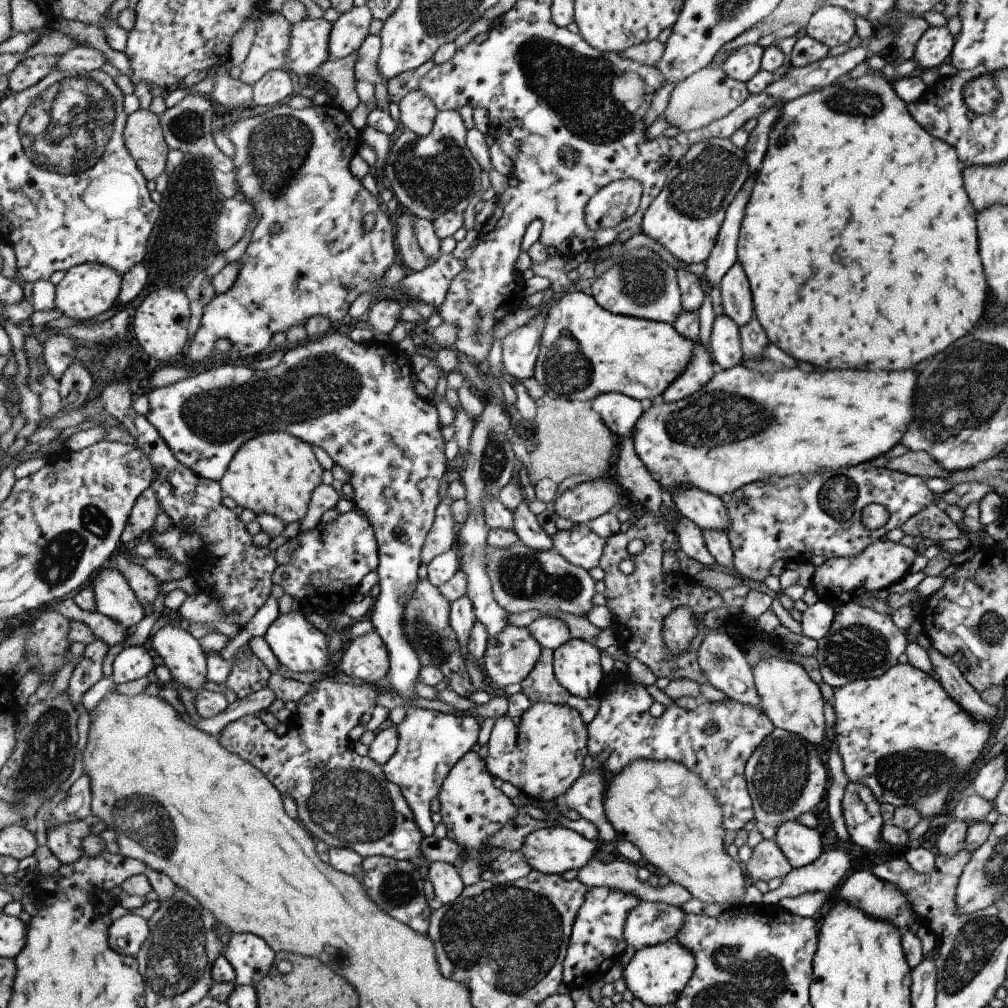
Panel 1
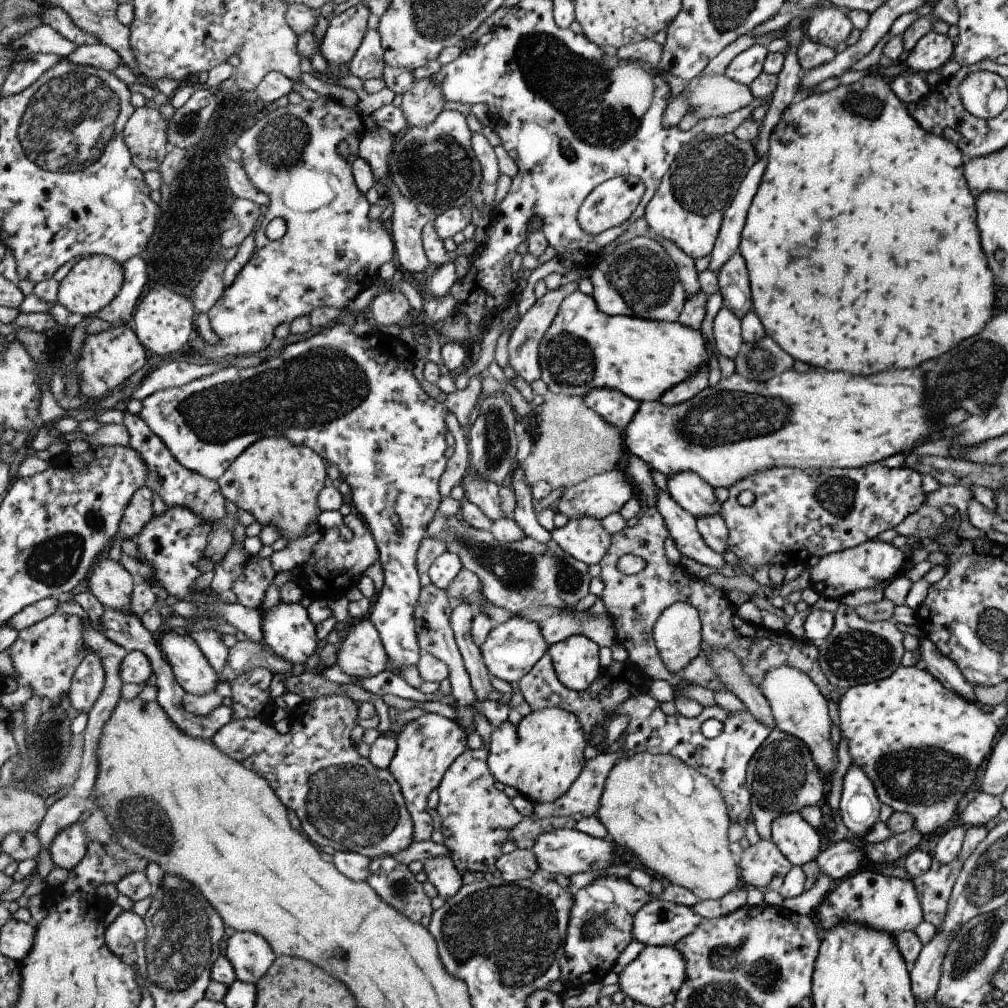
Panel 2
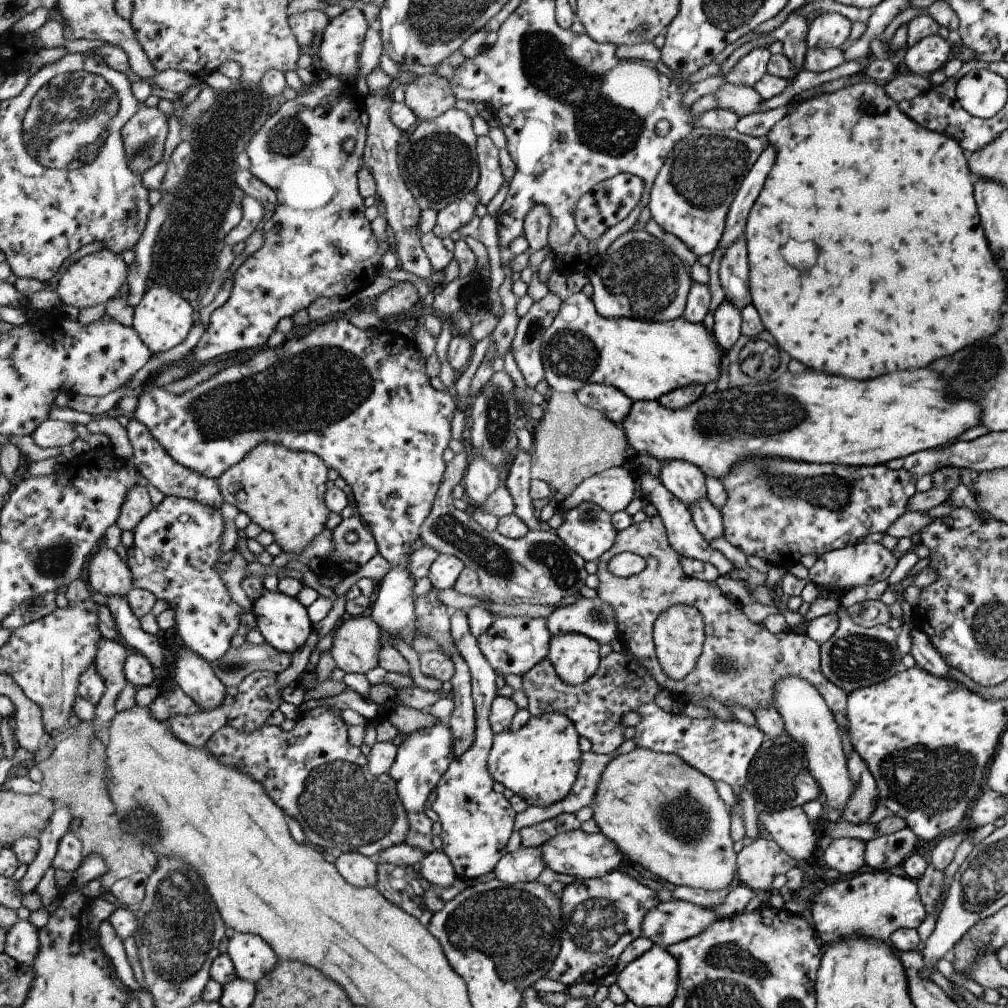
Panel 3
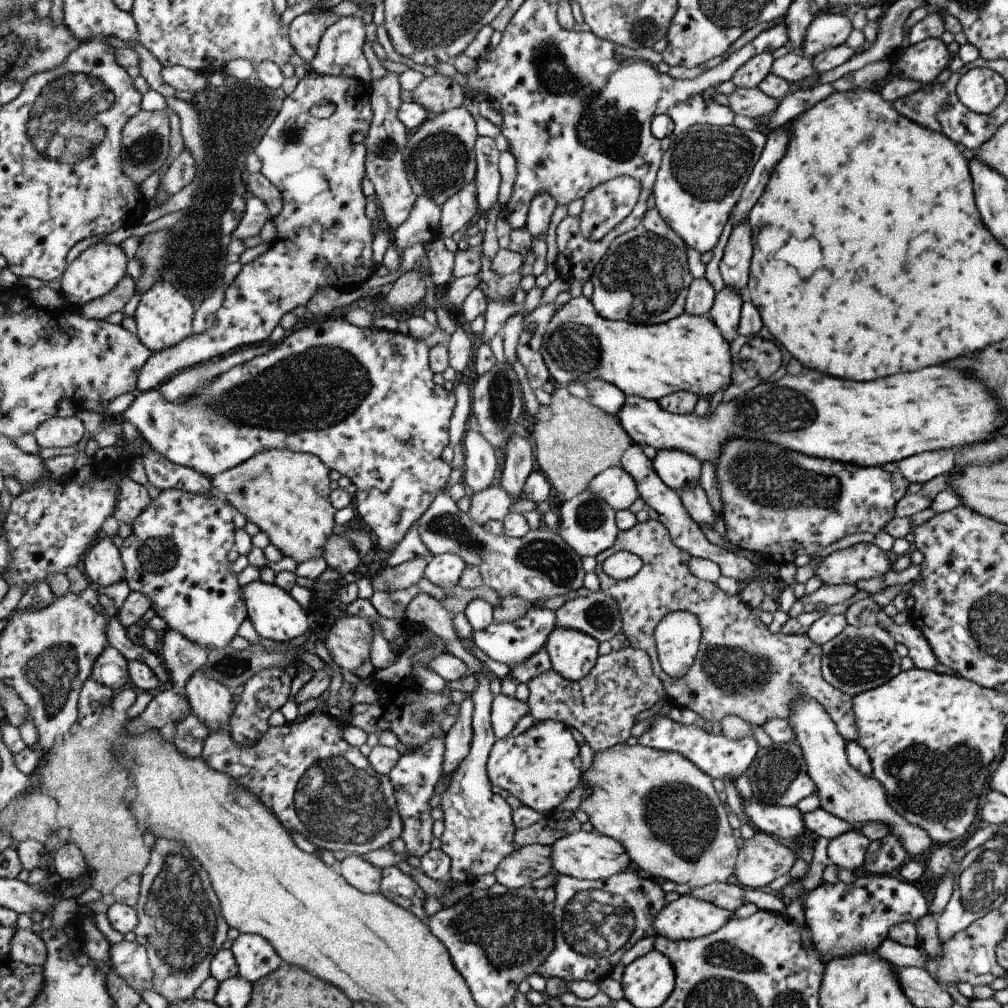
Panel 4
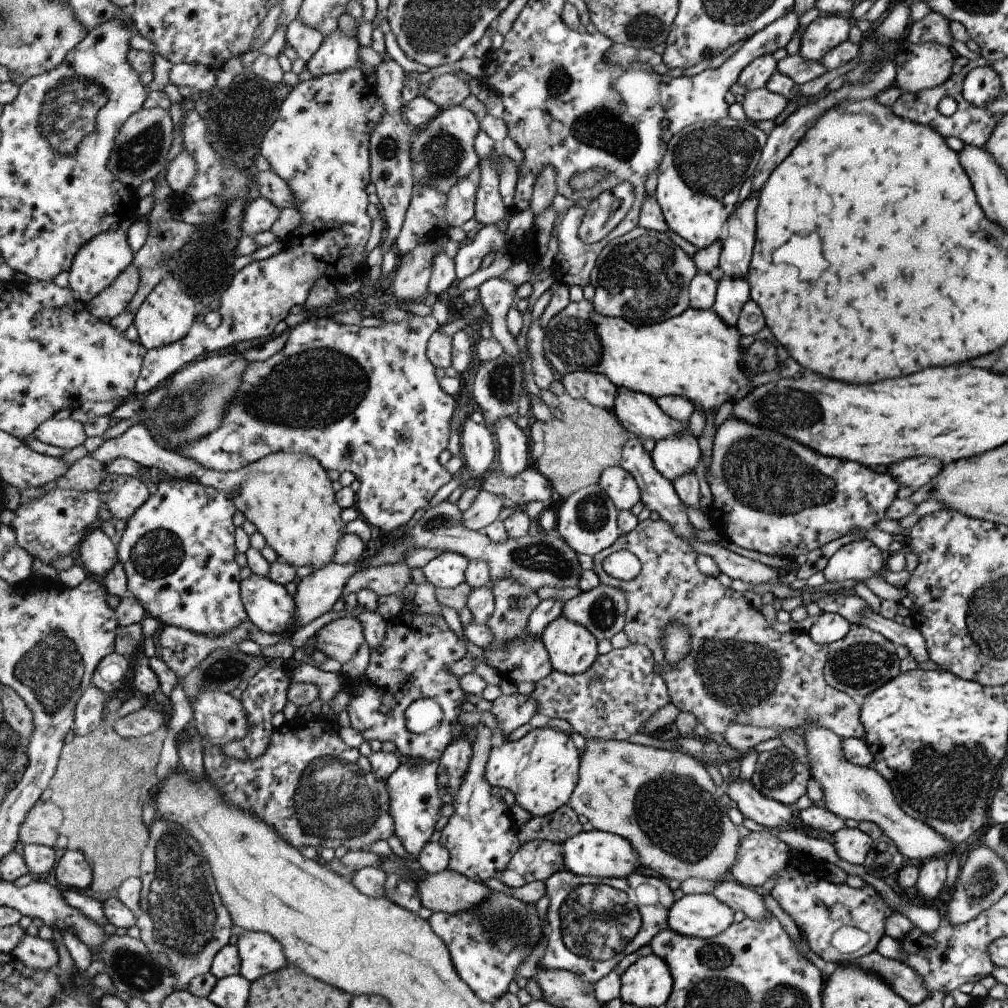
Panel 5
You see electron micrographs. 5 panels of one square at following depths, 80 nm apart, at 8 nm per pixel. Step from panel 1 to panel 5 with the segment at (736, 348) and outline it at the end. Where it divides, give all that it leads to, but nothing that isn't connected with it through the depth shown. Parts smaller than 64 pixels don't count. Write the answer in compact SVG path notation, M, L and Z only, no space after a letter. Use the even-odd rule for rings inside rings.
M723 275L716 284L711 310L729 326L736 324L741 307L749 300L747 279Z

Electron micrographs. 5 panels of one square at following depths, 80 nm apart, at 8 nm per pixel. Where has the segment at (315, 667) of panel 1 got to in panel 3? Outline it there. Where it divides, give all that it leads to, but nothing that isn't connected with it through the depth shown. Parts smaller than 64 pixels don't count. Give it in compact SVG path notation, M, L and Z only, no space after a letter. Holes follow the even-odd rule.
M263 590L261 598L252 603L252 610L256 615L256 624L265 644L276 650L293 654L297 648L307 642L307 638L313 633L313 624L308 614L308 609L297 598L283 594L277 590Z

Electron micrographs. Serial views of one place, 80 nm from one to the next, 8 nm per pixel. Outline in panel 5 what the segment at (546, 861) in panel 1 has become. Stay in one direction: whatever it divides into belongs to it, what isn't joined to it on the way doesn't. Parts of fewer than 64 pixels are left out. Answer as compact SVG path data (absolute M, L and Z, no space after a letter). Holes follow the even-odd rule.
M595 829L589 832L579 832L567 840L559 843L561 846L561 858L563 869L578 877L587 877L591 880L612 880L613 878L625 878L627 874L635 872L639 864L637 850L629 846L627 840L623 840L615 834Z

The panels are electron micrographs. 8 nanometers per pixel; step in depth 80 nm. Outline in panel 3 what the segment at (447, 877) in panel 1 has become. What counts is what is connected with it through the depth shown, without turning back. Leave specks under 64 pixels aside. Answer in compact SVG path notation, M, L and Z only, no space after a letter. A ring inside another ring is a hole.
M444 851L429 853L420 863L419 875L435 886L451 886L459 877L453 862Z

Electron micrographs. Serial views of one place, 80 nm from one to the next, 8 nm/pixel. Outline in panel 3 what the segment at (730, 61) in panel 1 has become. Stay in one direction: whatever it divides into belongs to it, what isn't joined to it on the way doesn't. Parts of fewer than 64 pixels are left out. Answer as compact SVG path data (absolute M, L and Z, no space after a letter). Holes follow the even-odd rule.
M753 48L743 58L739 58L731 70L723 76L726 82L745 87L753 87L753 84L766 74L766 65L770 53L766 48Z

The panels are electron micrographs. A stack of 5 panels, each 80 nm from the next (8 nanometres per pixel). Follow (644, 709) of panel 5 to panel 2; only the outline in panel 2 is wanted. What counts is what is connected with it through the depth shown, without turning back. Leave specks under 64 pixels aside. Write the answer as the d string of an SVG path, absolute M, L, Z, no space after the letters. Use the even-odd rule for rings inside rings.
M545 652L545 656L518 683L518 686L529 706L533 708L533 711L545 710L548 707L560 707L561 710L576 715L576 718L580 720L584 734L591 734L593 730L597 730L599 722L601 722L601 726L607 726L608 722L605 722L603 718L608 718L609 714L613 714L617 704L621 704L625 698L629 698L633 694L647 693L651 685L647 678L646 674L629 660L625 662L612 660L612 662L607 664L607 668L602 669L600 676L597 677L597 680L587 690L583 690L583 692L569 690L559 682L555 668L552 667L552 656Z

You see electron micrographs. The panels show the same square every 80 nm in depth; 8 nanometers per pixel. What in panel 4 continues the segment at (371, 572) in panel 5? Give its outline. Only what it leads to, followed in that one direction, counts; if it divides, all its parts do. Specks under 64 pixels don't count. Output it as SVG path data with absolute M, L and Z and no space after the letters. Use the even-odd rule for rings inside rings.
M415 557L405 563L392 568L385 568L380 573L372 576L371 582L375 591L399 591L412 588L425 578L425 570L431 557Z

